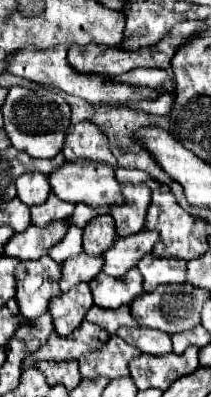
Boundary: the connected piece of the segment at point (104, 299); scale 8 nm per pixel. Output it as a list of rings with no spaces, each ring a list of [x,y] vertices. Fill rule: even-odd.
[[[133,269],[127,275],[123,275],[121,279],[113,279],[105,273],[99,273],[97,279],[93,279],[89,283],[89,287],[91,287],[97,307],[117,309],[121,305],[129,305],[133,299],[137,299],[137,295],[143,293],[141,283],[143,283],[143,279],[141,279],[139,271]]]

